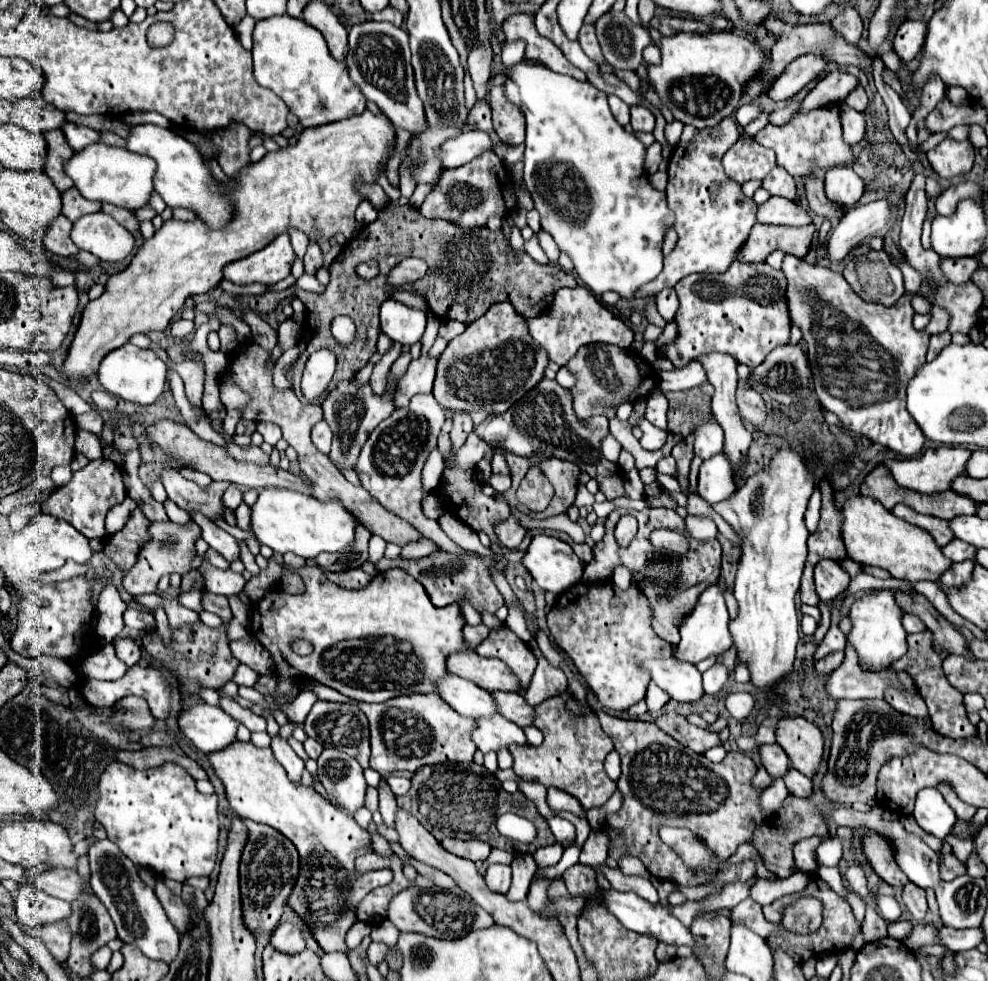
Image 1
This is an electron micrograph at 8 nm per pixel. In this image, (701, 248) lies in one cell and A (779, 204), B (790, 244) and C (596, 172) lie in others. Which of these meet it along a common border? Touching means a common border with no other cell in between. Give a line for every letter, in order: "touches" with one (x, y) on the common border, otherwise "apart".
A: touches (756, 213)
B: touches (745, 241)
C: touches (652, 279)

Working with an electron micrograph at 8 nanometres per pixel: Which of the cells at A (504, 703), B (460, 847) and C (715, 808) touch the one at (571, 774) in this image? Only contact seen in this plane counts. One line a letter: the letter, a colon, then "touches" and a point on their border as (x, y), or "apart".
A: touches (534, 715)
B: apart
C: touches (603, 730)

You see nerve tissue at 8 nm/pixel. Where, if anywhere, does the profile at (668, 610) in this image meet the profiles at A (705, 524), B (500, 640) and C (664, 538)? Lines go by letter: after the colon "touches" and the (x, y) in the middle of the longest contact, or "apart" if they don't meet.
A: touches (702, 539)
B: apart
C: touches (659, 528)

